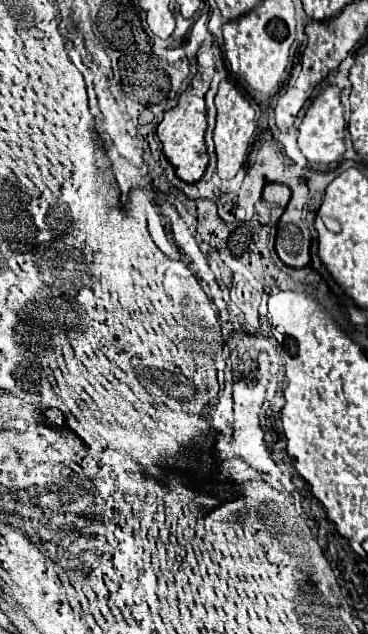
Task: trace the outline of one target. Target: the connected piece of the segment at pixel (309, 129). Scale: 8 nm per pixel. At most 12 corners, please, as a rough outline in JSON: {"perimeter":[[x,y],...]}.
{"perimeter":[[328,85],[300,125],[302,155],[330,165],[344,153],[340,89]]}

